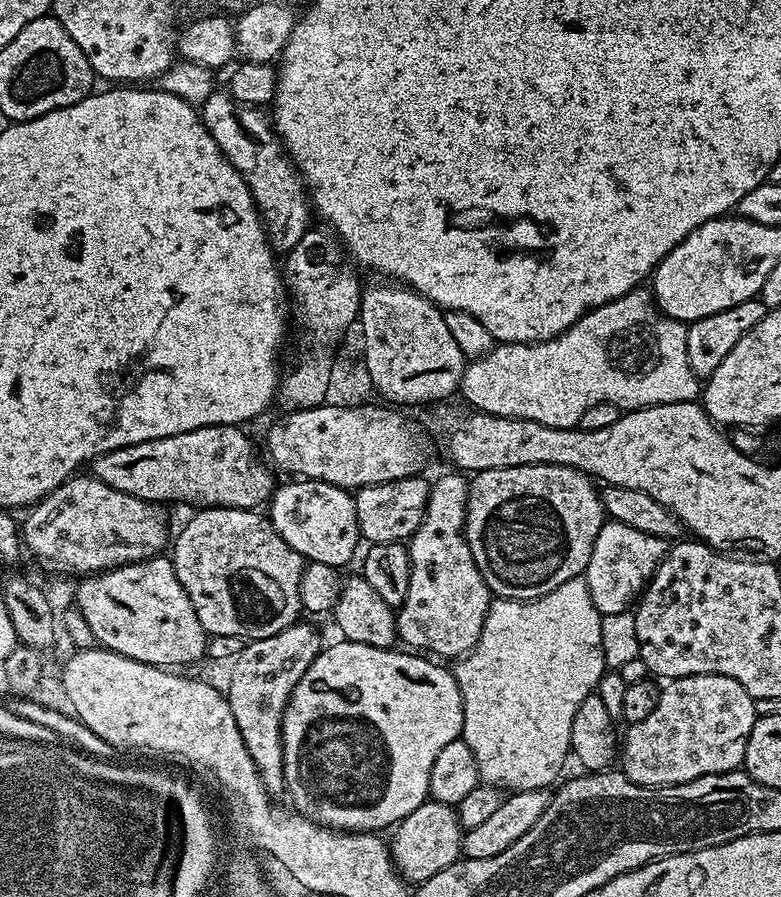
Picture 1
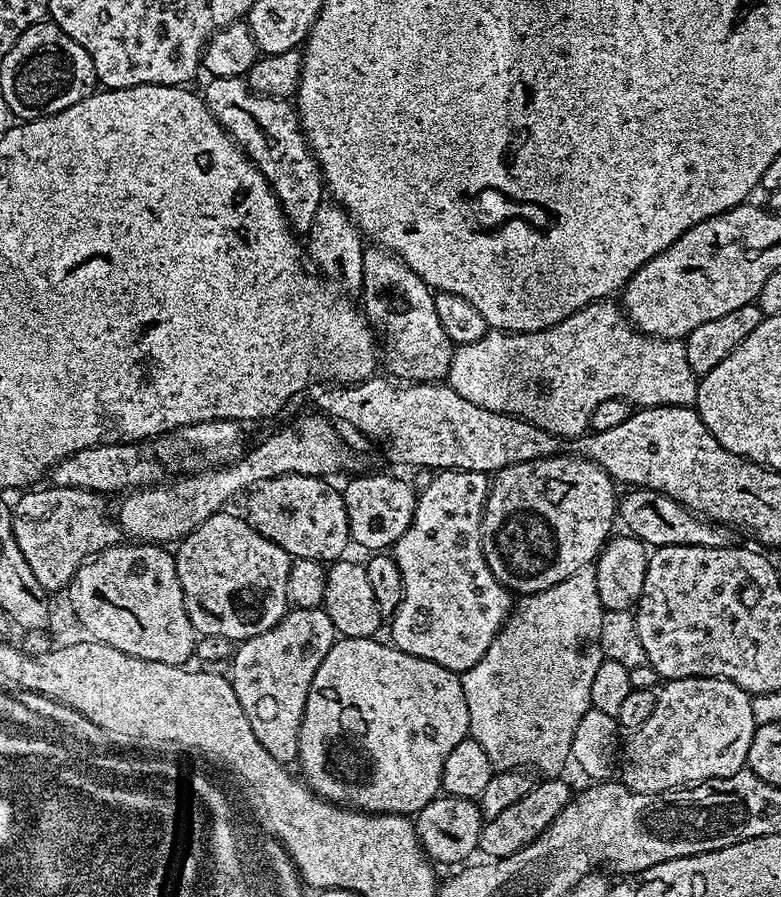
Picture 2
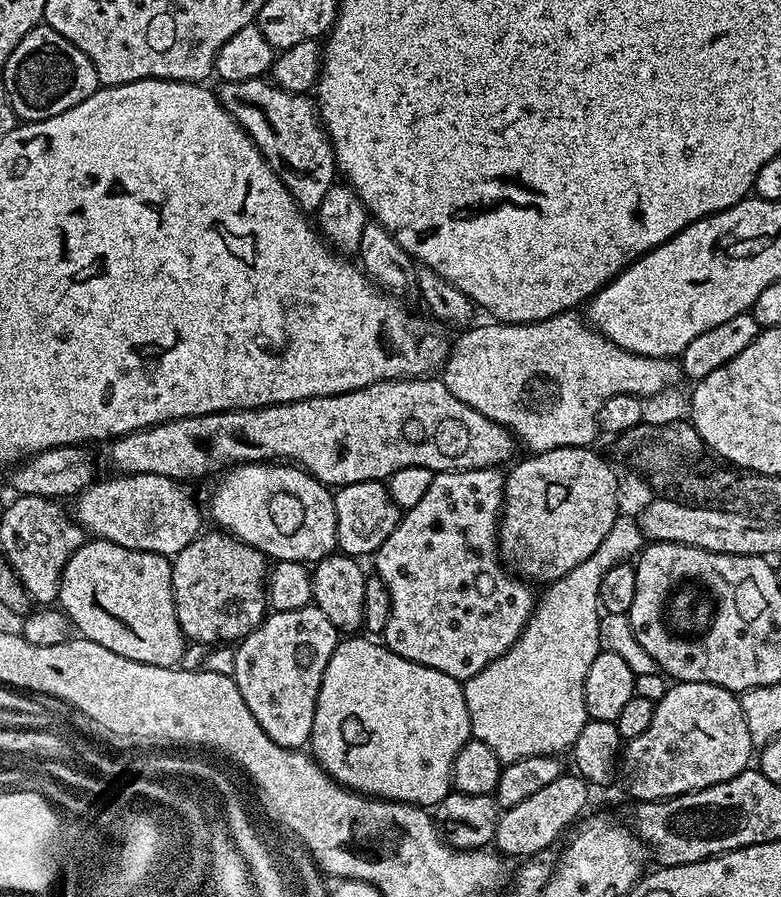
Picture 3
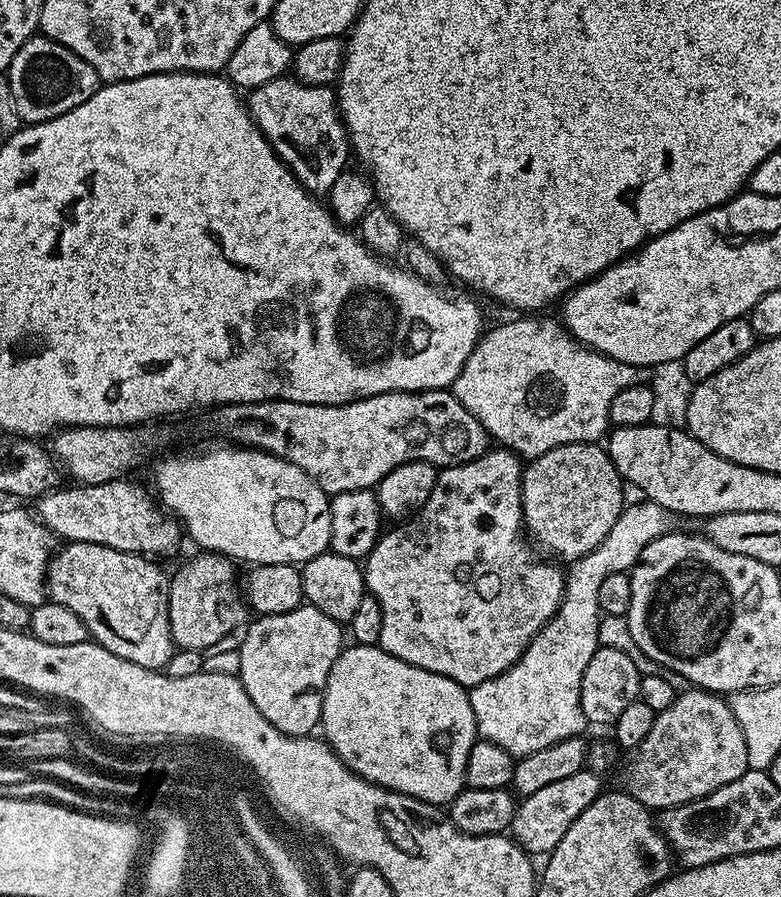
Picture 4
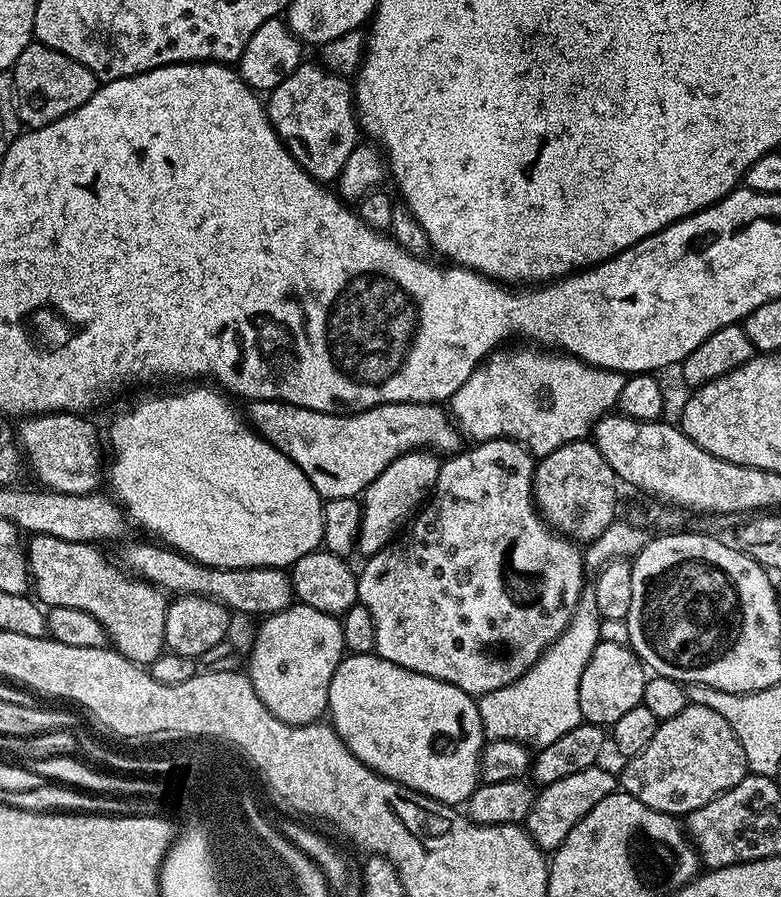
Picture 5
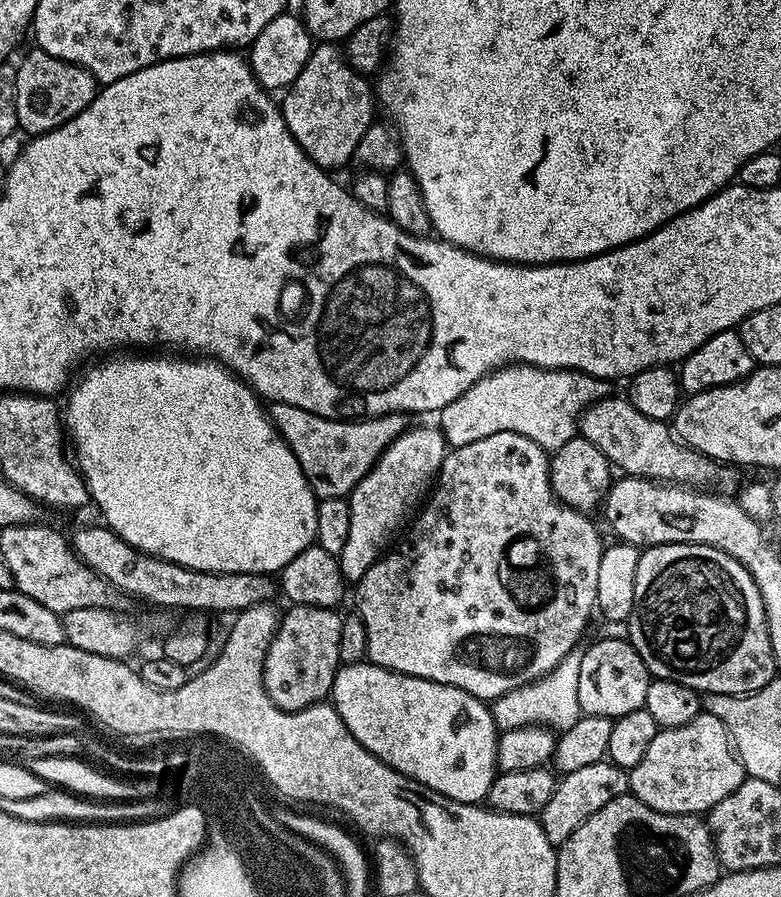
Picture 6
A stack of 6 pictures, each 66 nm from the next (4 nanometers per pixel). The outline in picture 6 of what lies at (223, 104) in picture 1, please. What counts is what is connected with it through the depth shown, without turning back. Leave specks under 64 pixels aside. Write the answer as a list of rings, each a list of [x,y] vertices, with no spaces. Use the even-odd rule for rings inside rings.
[[[320,42],[313,47],[302,74],[294,78],[283,96],[280,113],[290,134],[294,134],[304,153],[325,170],[340,168],[355,157],[358,141],[374,122],[372,111],[378,108],[369,77],[356,72],[345,53],[332,42]]]

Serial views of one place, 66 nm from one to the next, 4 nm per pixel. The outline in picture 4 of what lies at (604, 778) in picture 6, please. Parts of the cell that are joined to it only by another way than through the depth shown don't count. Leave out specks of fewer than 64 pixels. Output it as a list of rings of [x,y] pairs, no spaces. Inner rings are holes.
[[[585,770],[578,774],[570,774],[570,778],[562,778],[562,782],[553,782],[550,786],[545,786],[543,790],[537,790],[535,794],[523,797],[517,803],[516,813],[512,819],[510,835],[525,852],[533,857],[543,857],[545,854],[553,852],[562,842],[566,835],[566,830],[574,826],[574,818],[590,806],[602,791],[600,785],[601,777],[591,770]]]

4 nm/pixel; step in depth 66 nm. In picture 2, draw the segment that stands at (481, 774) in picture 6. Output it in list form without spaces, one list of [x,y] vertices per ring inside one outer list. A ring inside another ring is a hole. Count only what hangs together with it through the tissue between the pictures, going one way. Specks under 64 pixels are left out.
[[[340,638],[332,645],[332,649],[326,654],[326,658],[322,658],[322,662],[318,666],[318,670],[314,674],[314,682],[310,682],[310,690],[306,698],[306,710],[304,717],[300,723],[300,741],[298,742],[298,750],[300,755],[298,757],[298,765],[300,764],[299,775],[302,777],[305,784],[307,784],[311,792],[321,796],[324,800],[329,800],[331,804],[336,804],[339,808],[353,808],[355,812],[389,812],[395,816],[411,817],[413,814],[422,810],[422,806],[426,806],[433,800],[435,796],[441,795],[442,789],[440,783],[442,782],[442,766],[446,766],[446,758],[450,755],[450,750],[454,750],[454,746],[458,746],[458,742],[462,742],[468,736],[468,711],[466,710],[466,694],[464,693],[464,686],[461,677],[455,672],[446,670],[442,666],[438,666],[429,660],[423,660],[417,656],[406,654],[402,650],[398,650],[391,643],[385,642],[383,644],[380,638]]]

